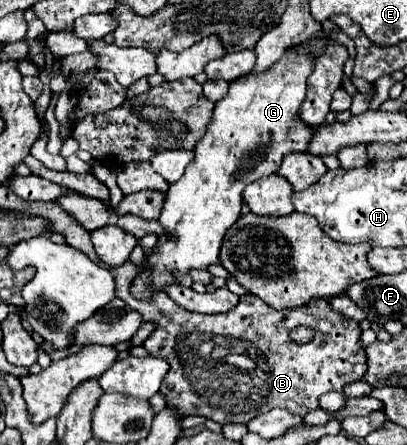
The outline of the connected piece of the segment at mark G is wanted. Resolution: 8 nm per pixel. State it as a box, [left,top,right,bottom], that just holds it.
[132,49,314,301]

